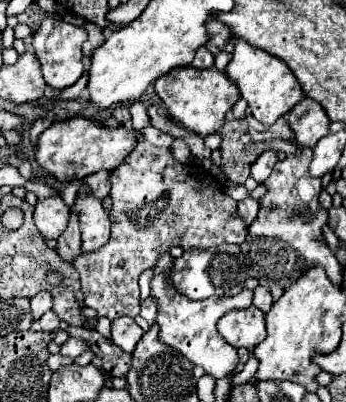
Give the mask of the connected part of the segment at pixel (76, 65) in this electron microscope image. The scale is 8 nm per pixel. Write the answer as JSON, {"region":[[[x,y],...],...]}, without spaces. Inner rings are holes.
{"region":[[[45,17],[39,25],[39,29],[33,35],[33,47],[35,55],[41,63],[43,79],[53,89],[65,89],[71,87],[81,75],[83,75],[83,53],[81,45],[87,39],[87,31],[83,27],[71,25],[63,21],[61,17]]]}

